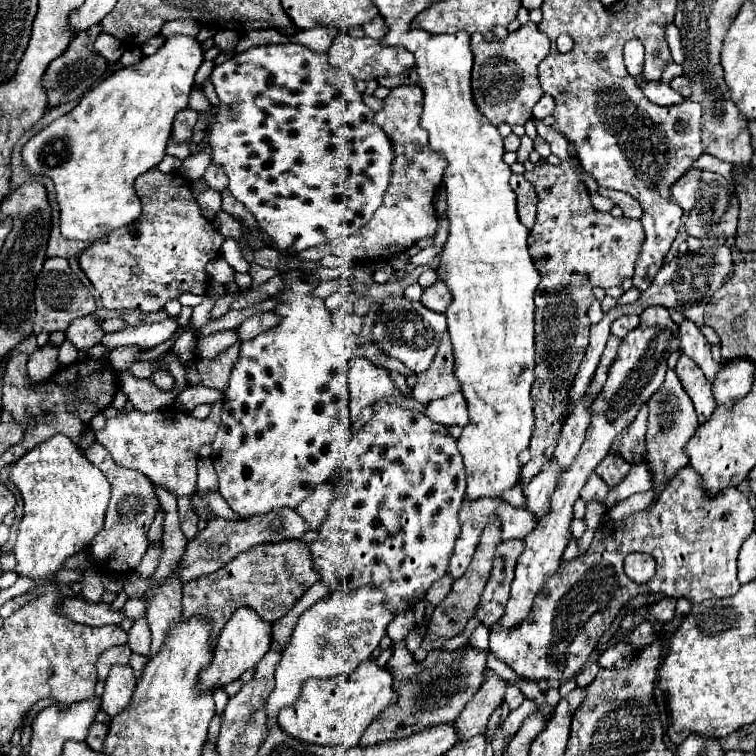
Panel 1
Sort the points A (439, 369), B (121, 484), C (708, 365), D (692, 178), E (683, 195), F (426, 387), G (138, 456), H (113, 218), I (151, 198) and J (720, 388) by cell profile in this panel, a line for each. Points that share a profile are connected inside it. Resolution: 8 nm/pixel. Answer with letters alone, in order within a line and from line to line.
A F
B
C
D E
G
H
I
J

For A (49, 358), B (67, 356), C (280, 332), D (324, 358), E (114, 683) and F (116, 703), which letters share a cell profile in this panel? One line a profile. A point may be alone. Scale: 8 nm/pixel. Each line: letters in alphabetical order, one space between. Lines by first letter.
A
B
C D
E F

